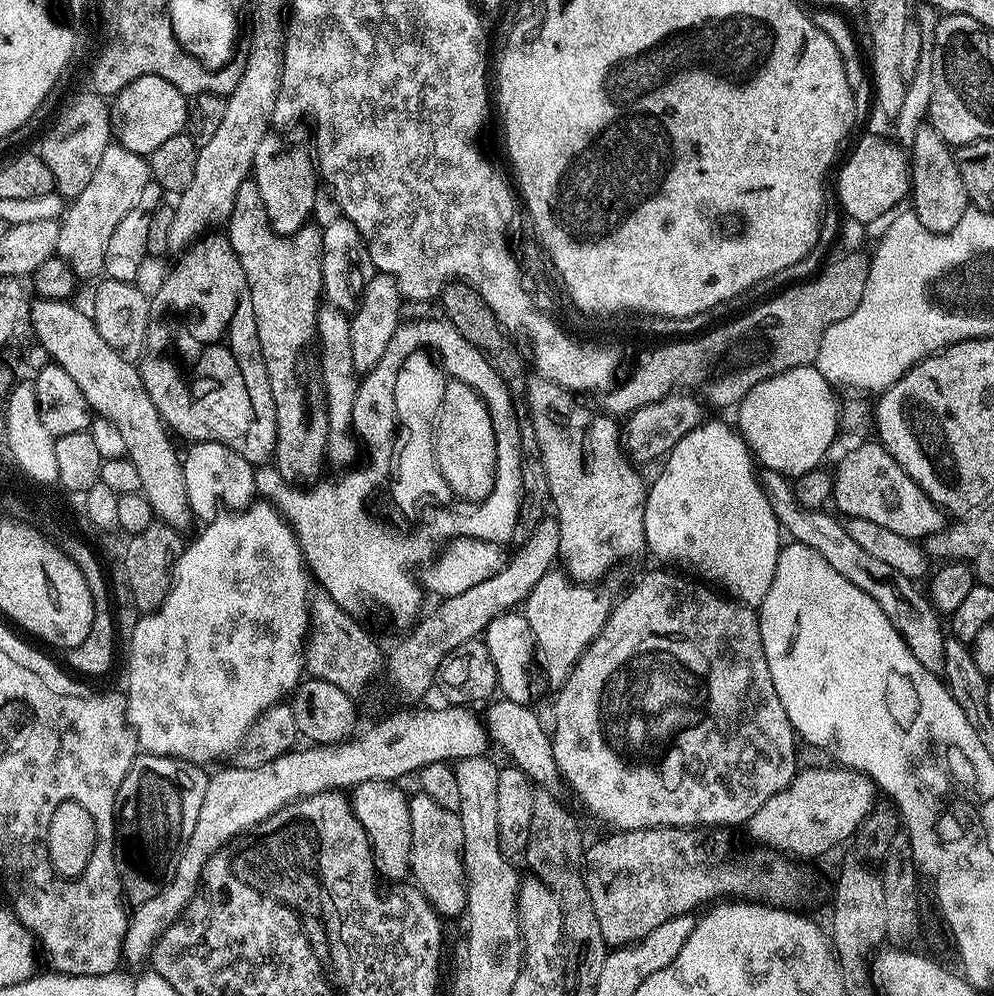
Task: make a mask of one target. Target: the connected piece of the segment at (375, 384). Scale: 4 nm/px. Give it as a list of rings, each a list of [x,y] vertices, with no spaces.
[[[437,318],[434,320],[414,320],[403,321],[394,332],[394,337],[390,338],[386,351],[382,358],[373,366],[369,372],[365,373],[357,383],[356,396],[354,400],[354,410],[352,411],[353,429],[362,437],[363,443],[368,445],[372,441],[372,424],[380,428],[380,424],[398,424],[397,412],[395,410],[394,389],[396,379],[402,364],[411,354],[424,349],[435,350],[438,348],[442,354],[440,362],[444,372],[454,380],[462,381],[471,386],[481,397],[491,414],[494,434],[496,435],[496,484],[492,487],[491,494],[483,500],[484,516],[488,516],[488,532],[480,532],[480,516],[476,516],[476,528],[468,524],[468,536],[475,536],[481,540],[484,536],[506,536],[511,541],[508,532],[514,534],[515,515],[509,508],[500,509],[500,492],[517,495],[522,486],[522,462],[524,461],[523,434],[521,432],[522,422],[520,422],[516,408],[515,399],[512,392],[505,384],[497,370],[488,361],[484,352],[467,342],[462,334],[458,333],[454,325],[448,320]]]

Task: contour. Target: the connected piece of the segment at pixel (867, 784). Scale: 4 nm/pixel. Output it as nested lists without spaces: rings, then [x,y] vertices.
[[[804,768],[774,798],[766,798],[752,815],[746,831],[759,845],[775,848],[793,858],[824,856],[843,840],[851,841],[858,826],[877,807],[878,789],[864,772],[852,768]]]

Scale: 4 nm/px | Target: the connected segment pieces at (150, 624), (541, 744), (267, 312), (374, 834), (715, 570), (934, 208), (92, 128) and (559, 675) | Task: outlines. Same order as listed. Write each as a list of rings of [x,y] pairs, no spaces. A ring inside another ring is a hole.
[[[253,502],[243,510],[232,510],[227,514],[218,514],[213,520],[207,521],[203,525],[204,528],[196,536],[196,541],[192,545],[190,543],[175,557],[175,565],[172,570],[172,588],[169,590],[168,597],[165,598],[161,607],[154,612],[141,615],[136,625],[132,628],[132,637],[128,640],[128,692],[126,691],[128,722],[132,725],[132,729],[136,732],[136,743],[145,753],[153,756],[175,756],[178,760],[189,760],[192,764],[201,766],[207,765],[207,760],[216,760],[219,756],[224,756],[227,752],[235,753],[238,745],[241,743],[242,737],[250,731],[250,729],[259,721],[260,716],[272,704],[279,704],[289,694],[296,691],[296,685],[302,679],[304,672],[304,645],[306,643],[306,635],[308,632],[308,598],[310,595],[309,575],[306,573],[306,565],[304,555],[300,553],[300,544],[296,541],[292,529],[288,527],[287,521],[272,507],[265,502]]]
[[[505,698],[493,699],[487,708],[486,727],[491,743],[495,747],[497,744],[512,759],[509,761],[528,775],[529,781],[549,790],[559,789],[562,775],[558,762],[554,760],[552,738],[549,729],[544,729],[543,722],[531,712],[532,708],[527,704],[519,704]]]
[[[249,178],[238,186],[232,215],[226,221],[226,235],[232,242],[238,262],[242,262],[242,270],[246,270],[250,302],[254,302],[252,323],[256,325],[258,334],[258,356],[264,362],[270,394],[274,398],[274,465],[277,474],[293,486],[315,485],[326,465],[328,427],[324,399],[317,394],[318,376],[314,371],[314,356],[308,353],[308,347],[311,344],[313,347],[317,337],[316,317],[324,291],[324,233],[312,222],[303,224],[288,236],[277,233],[268,223],[268,215],[262,206],[262,194],[258,194],[255,179]]]
[[[375,780],[355,785],[351,793],[352,811],[368,835],[372,847],[372,856],[376,860],[376,869],[381,877],[388,880],[407,881],[412,874],[410,850],[412,849],[412,831],[410,830],[409,793],[400,789],[399,783],[390,780]]]
[[[709,419],[700,427],[690,430],[678,443],[673,446],[670,458],[663,461],[664,476],[660,476],[656,481],[651,481],[648,490],[648,501],[646,502],[646,548],[649,553],[653,552],[656,556],[664,556],[665,565],[688,564],[687,571],[693,577],[715,586],[717,589],[726,590],[731,599],[749,606],[758,606],[766,598],[766,590],[770,590],[770,582],[774,582],[774,570],[778,566],[778,558],[782,547],[782,529],[779,521],[774,516],[774,511],[770,510],[770,505],[766,502],[764,494],[759,490],[756,481],[757,471],[752,468],[754,457],[748,451],[748,445],[744,442],[744,437],[740,435],[735,427],[723,424],[720,420]]]
[[[930,124],[920,125],[910,145],[910,196],[917,218],[934,233],[952,230],[970,207],[955,153]]]
[[[91,90],[76,96],[60,112],[56,125],[40,140],[38,155],[50,166],[55,191],[65,198],[74,198],[86,190],[102,154],[114,140],[114,116],[105,97]]]
[[[549,570],[522,605],[522,614],[529,620],[535,640],[535,659],[544,667],[553,686],[563,684],[578,658],[590,646],[592,639],[603,630],[608,620],[610,604],[599,600],[593,589],[573,582],[559,571]]]

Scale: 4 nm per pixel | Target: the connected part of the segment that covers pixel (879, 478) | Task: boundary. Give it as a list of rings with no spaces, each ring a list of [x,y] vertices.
[[[879,442],[860,444],[850,449],[841,458],[836,474],[831,479],[831,499],[844,511],[845,517],[857,516],[869,522],[878,522],[878,526],[886,526],[886,530],[894,530],[894,534],[902,534],[914,541],[933,536],[946,527],[945,513],[940,505],[935,504],[914,483],[906,470]]]

